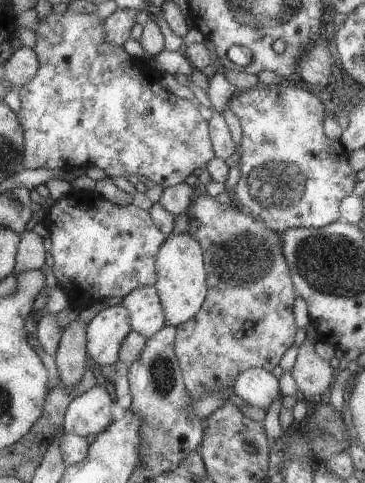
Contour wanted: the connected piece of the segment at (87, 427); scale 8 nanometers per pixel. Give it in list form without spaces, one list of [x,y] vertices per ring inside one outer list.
[[[102,386],[85,390],[69,402],[62,421],[63,432],[81,437],[99,435],[111,422],[109,394]]]

